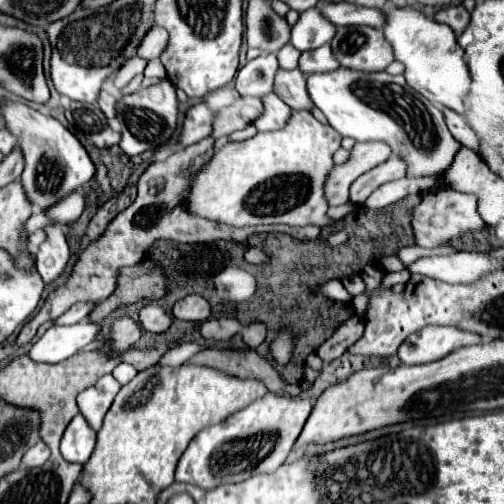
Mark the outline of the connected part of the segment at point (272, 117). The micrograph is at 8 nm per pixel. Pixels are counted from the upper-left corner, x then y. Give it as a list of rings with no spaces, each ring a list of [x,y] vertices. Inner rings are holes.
[[[269,93],[267,97],[263,97],[263,105],[265,105],[265,111],[255,121],[255,127],[259,131],[277,131],[285,127],[285,123],[291,117],[291,107],[287,107],[285,101],[281,101],[275,93]]]

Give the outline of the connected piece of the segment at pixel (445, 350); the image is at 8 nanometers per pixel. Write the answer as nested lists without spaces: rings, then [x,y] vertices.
[[[425,327],[421,333],[413,333],[403,341],[399,347],[399,359],[405,365],[419,365],[419,363],[431,363],[439,361],[451,351],[463,347],[463,345],[475,345],[481,343],[481,337],[463,331],[459,327]]]

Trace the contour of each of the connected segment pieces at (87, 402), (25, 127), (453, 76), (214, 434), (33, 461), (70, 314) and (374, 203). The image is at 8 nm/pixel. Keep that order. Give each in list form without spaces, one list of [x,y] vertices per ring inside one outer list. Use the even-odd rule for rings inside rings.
[[[103,375],[95,385],[87,387],[83,393],[79,393],[79,397],[77,397],[79,413],[85,417],[85,421],[95,431],[101,429],[103,417],[109,411],[119,389],[121,389],[121,385],[113,379],[113,375]]]
[[[5,103],[1,105],[1,111],[7,129],[17,135],[19,147],[25,155],[25,171],[21,175],[21,183],[29,203],[37,205],[41,211],[49,211],[61,199],[93,179],[95,165],[89,159],[89,153],[79,143],[79,139],[57,119],[47,117],[23,103]]]
[[[389,7],[383,11],[385,23],[381,27],[385,39],[391,43],[395,59],[405,65],[407,83],[423,93],[429,101],[441,103],[463,115],[463,97],[469,91],[471,75],[465,63],[465,53],[459,49],[455,33],[449,25],[425,17],[419,9]]]
[[[265,393],[245,409],[229,415],[225,421],[199,431],[177,463],[175,481],[213,489],[223,483],[241,483],[259,473],[273,473],[291,453],[291,447],[311,415],[311,409],[313,399],[307,395],[287,397]]]
[[[39,441],[39,445],[31,447],[31,451],[27,451],[27,455],[23,457],[23,465],[25,467],[39,467],[49,459],[49,455],[51,455],[49,447],[43,441]]]
[[[75,303],[63,317],[59,317],[55,323],[57,325],[71,325],[71,323],[79,323],[83,321],[91,311],[93,311],[95,303]]]
[[[403,177],[403,179],[397,179],[397,181],[389,181],[389,183],[383,183],[381,187],[377,187],[369,197],[367,201],[363,203],[367,209],[373,209],[373,211],[381,211],[389,205],[393,205],[395,201],[411,195],[411,193],[419,193],[419,191],[427,191],[431,187],[437,185],[437,179],[435,177]]]

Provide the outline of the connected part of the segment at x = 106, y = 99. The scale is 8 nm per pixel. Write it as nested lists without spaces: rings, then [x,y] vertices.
[[[103,91],[103,93],[99,95],[99,107],[101,107],[101,111],[105,113],[107,119],[115,119],[115,117],[117,117],[115,105],[117,105],[117,99],[115,99],[111,93]]]

